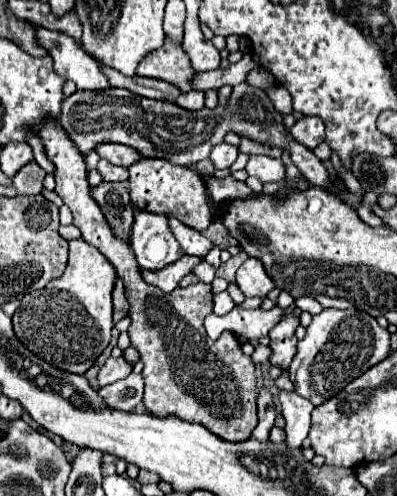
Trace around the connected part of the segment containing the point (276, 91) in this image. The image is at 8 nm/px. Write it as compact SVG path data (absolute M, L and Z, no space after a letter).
M268 86L266 94L272 100L276 112L280 112L282 116L292 114L292 96L284 86Z

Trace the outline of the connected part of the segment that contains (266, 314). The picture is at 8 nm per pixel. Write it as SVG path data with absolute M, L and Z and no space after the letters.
M274 306L272 310L244 310L244 308L234 308L232 312L218 316L218 314L208 314L204 320L206 334L216 340L222 332L230 330L236 332L248 340L258 340L260 336L268 336L268 332L286 316L294 310L290 308L280 308Z

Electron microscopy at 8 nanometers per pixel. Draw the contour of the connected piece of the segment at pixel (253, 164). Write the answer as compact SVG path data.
M250 156L244 170L262 182L278 182L284 178L284 164L268 156Z

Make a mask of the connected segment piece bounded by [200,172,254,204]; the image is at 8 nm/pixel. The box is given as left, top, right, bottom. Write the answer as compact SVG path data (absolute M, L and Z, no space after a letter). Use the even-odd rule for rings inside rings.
M200 172L200 176L204 180L208 196L216 204L220 204L224 200L232 200L232 198L248 198L248 196L254 194L244 182L238 182L232 176L216 178L216 176L208 176L208 174L202 174L202 172Z

